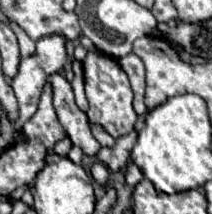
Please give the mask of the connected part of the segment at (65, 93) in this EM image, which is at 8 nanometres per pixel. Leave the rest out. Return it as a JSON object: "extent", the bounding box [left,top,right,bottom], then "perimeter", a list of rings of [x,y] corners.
{"extent":[47,73,101,155],"perimeter":[[[53,73],[51,77],[47,77],[47,83],[53,87],[53,107],[61,125],[67,131],[67,137],[73,141],[73,145],[81,147],[83,153],[95,155],[101,149],[101,145],[89,129],[87,115],[79,111],[79,107],[75,105],[69,81],[61,73]]]}

